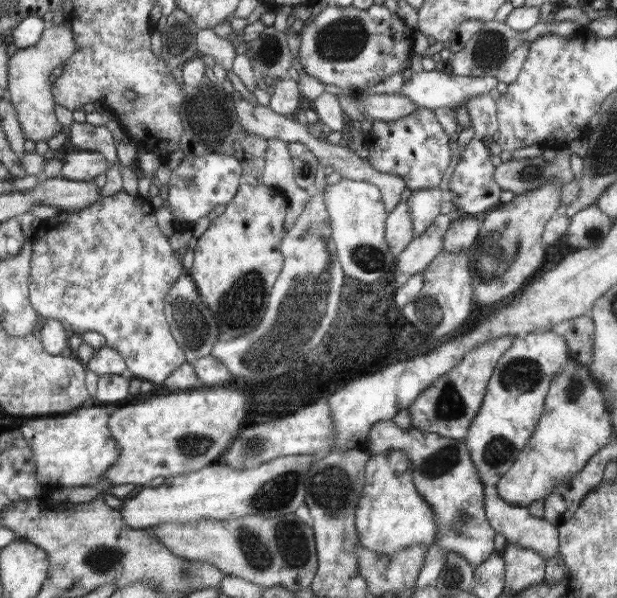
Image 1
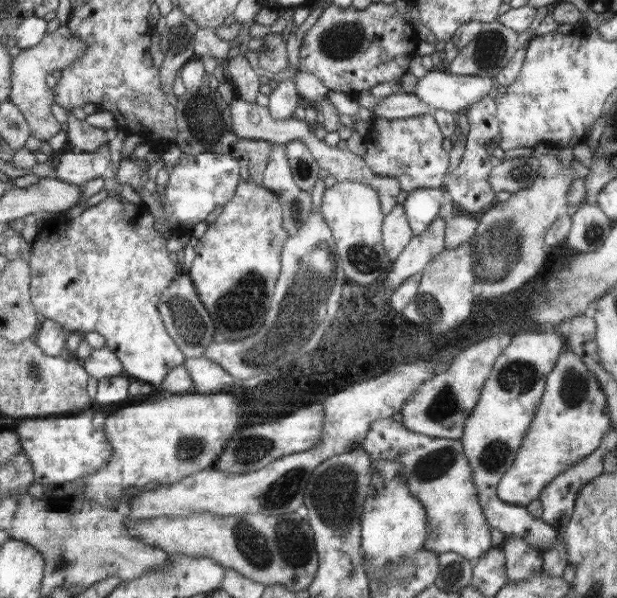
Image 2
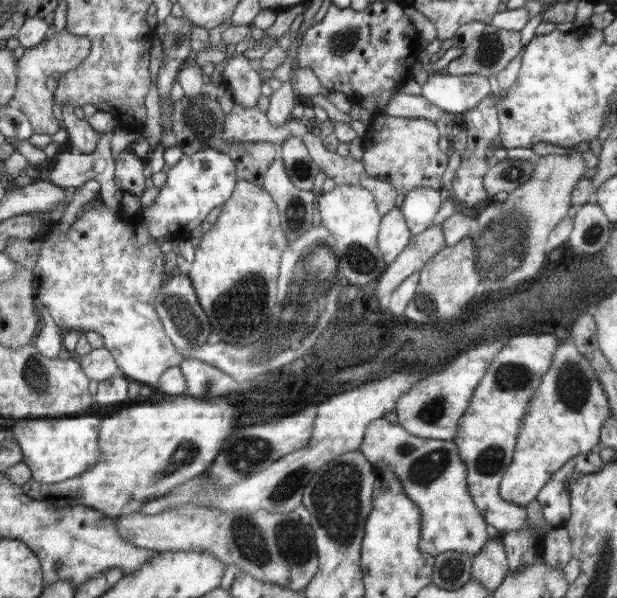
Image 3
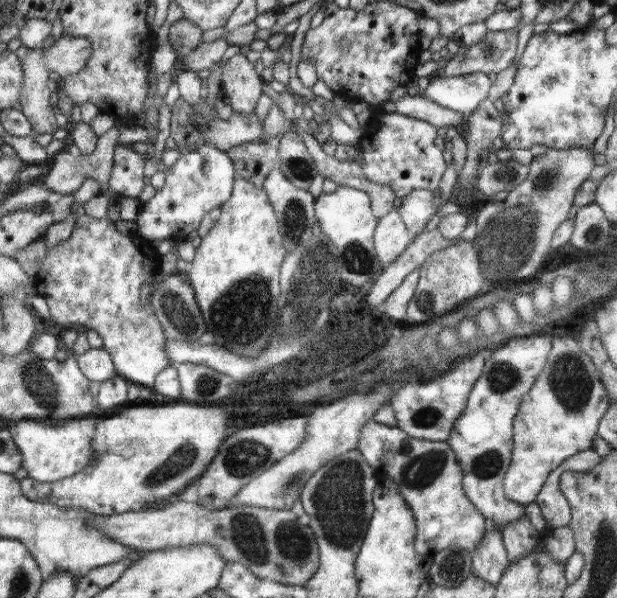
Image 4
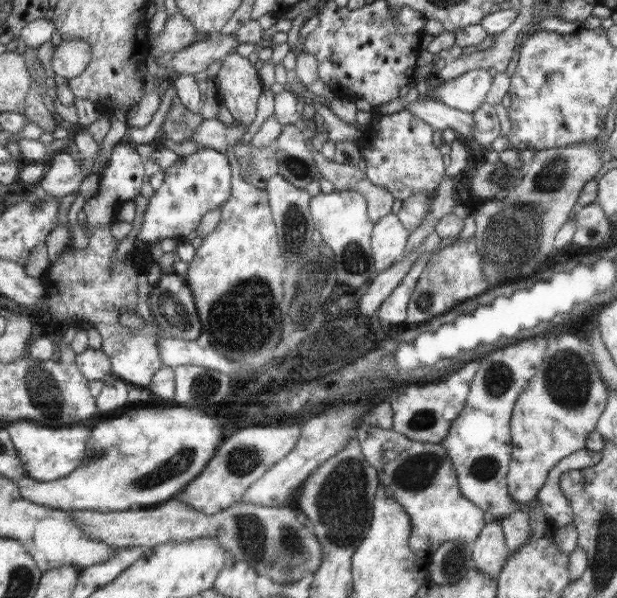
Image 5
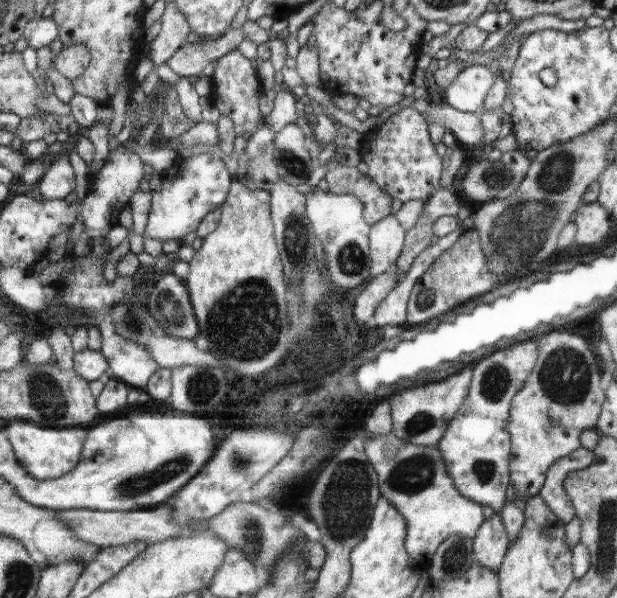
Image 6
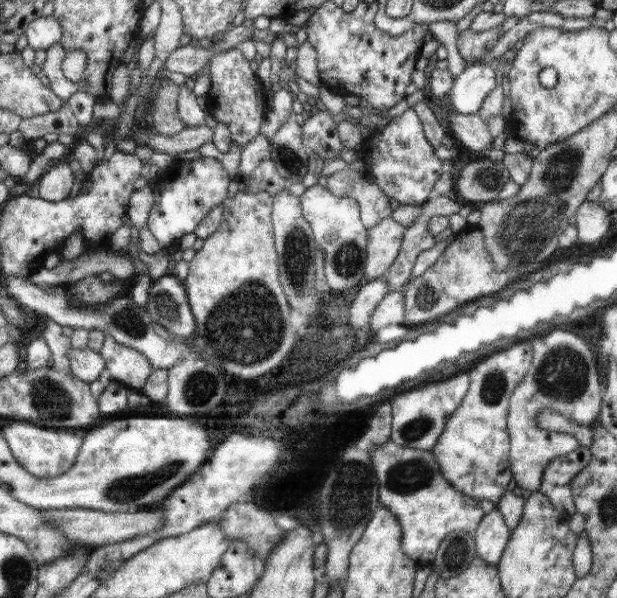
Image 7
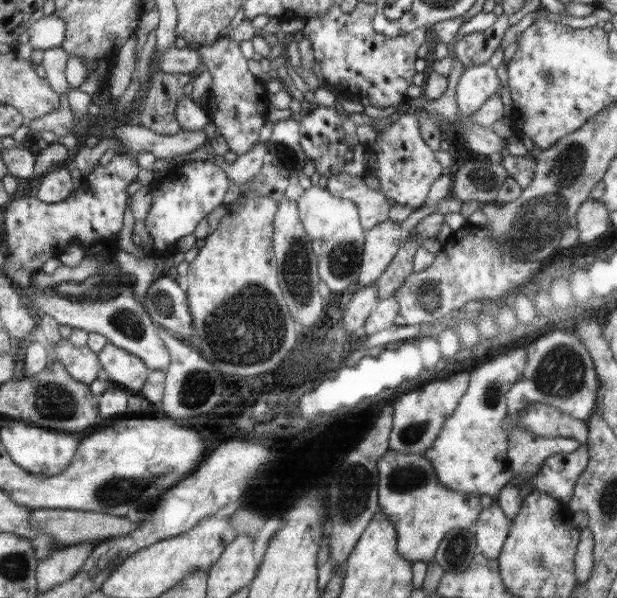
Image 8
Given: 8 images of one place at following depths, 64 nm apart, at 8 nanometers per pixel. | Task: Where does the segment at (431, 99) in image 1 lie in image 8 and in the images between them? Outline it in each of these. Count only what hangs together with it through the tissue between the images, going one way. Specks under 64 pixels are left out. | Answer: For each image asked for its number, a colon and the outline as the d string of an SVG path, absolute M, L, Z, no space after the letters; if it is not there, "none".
2: M433 68L425 76L417 78L413 94L427 102L433 110L459 112L483 100L491 88L491 78L457 76L445 72L445 68Z
3: M431 72L427 82L421 86L421 94L429 98L431 104L451 114L465 114L483 102L489 92L491 88L487 76L481 74L451 76L447 72Z
4: M483 72L449 76L449 78L445 78L443 74L435 74L431 76L425 88L427 98L463 114L471 114L473 110L477 110L477 106L491 94L493 94L493 84Z
5: M479 68L467 74L461 74L449 82L443 82L435 88L429 88L427 96L451 108L473 114L483 102L487 102L491 86L493 86L493 78L489 76L487 70Z
6: M467 66L463 72L457 74L451 86L447 86L441 92L441 96L453 108L477 114L485 106L485 100L495 84L495 78L497 74L493 74L489 66Z
7: M487 64L467 66L455 80L449 92L451 108L463 114L477 114L485 98L499 84L499 76Z
8: M481 64L473 68L465 68L457 86L455 86L455 100L459 106L461 116L475 114L485 100L501 90L499 78L491 64Z

